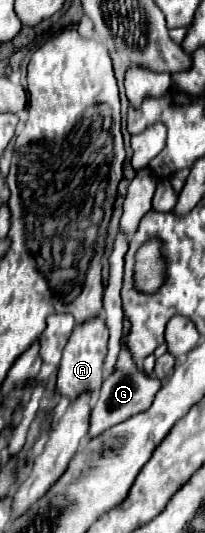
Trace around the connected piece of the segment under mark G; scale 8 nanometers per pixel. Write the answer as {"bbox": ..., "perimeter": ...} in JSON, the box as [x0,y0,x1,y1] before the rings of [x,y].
{"bbox":[89,348,161,438],"perimeter":[[[121,348],[117,372],[103,380],[99,398],[97,398],[97,402],[95,402],[95,406],[93,406],[93,410],[91,410],[89,438],[95,438],[95,436],[99,436],[101,432],[113,428],[115,424],[119,424],[119,422],[135,416],[137,412],[143,412],[145,408],[149,408],[149,404],[153,402],[153,396],[157,394],[159,388],[161,388],[161,382],[159,382],[155,376],[147,376],[145,372],[141,372],[141,370],[129,360],[127,348]]]}

